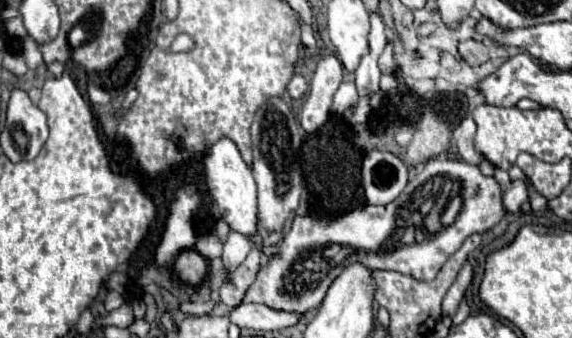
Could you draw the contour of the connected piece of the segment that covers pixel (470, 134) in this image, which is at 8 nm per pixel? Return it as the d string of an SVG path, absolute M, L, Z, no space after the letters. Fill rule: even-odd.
M466 117L456 129L454 129L454 141L458 147L458 153L462 157L462 161L470 163L470 165L478 165L484 157L474 149L474 133L476 133L476 123L474 119Z

